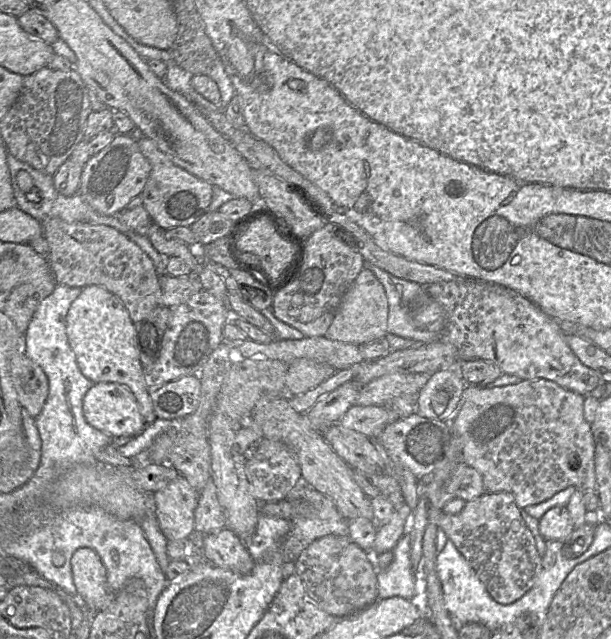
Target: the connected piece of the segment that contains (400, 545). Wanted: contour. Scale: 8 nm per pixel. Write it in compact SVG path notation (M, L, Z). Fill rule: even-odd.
M406 521L405 532L392 551L377 554L374 565L377 578L376 601L389 598L412 601L421 594L420 580L411 565L408 525Z

